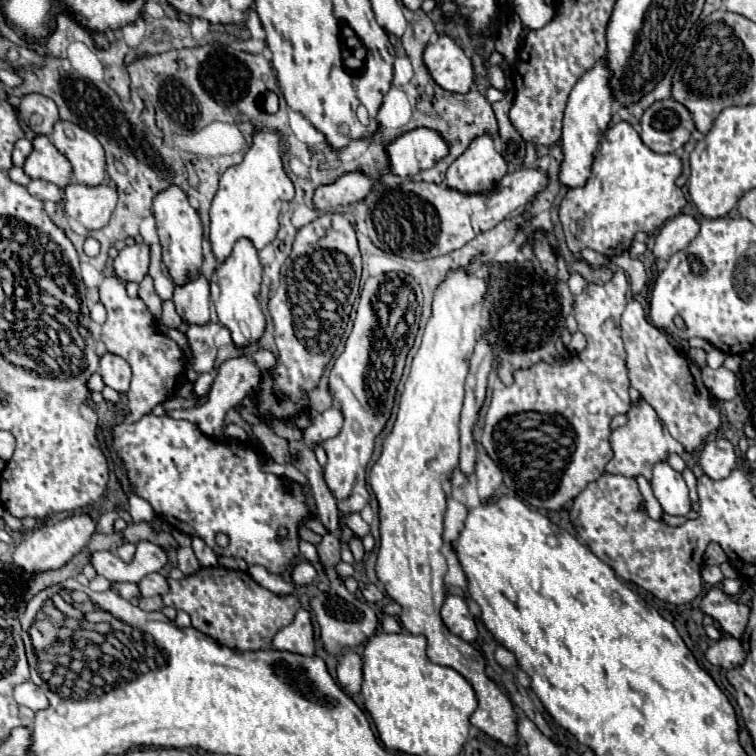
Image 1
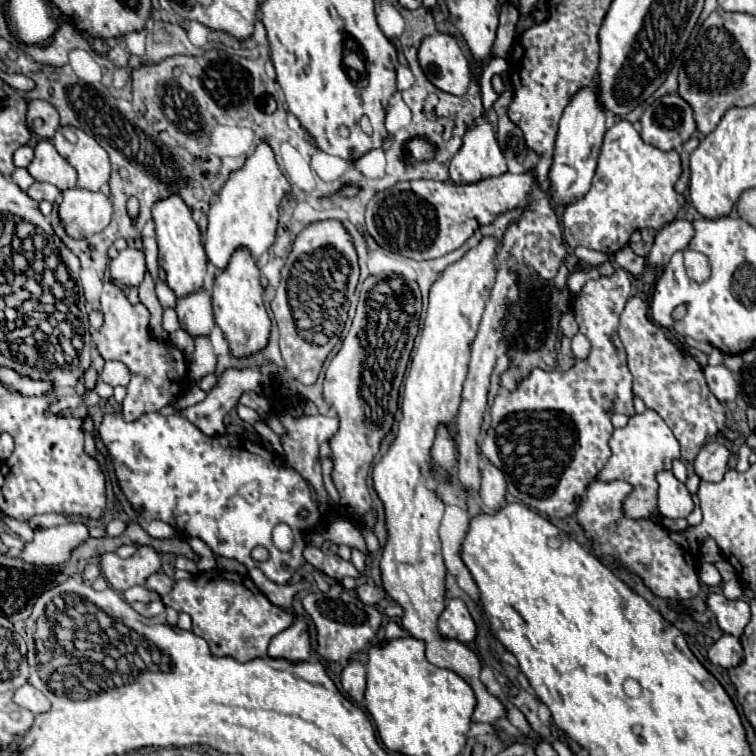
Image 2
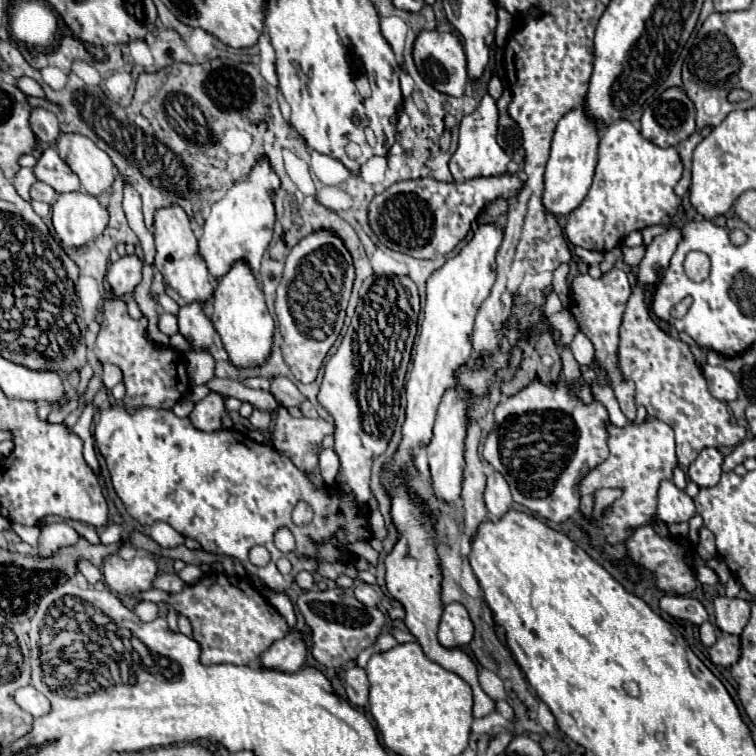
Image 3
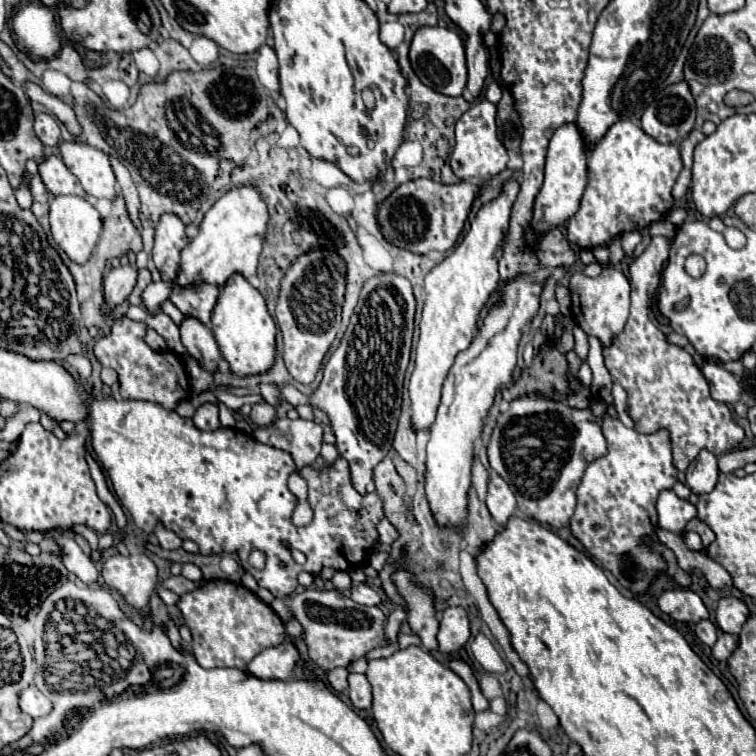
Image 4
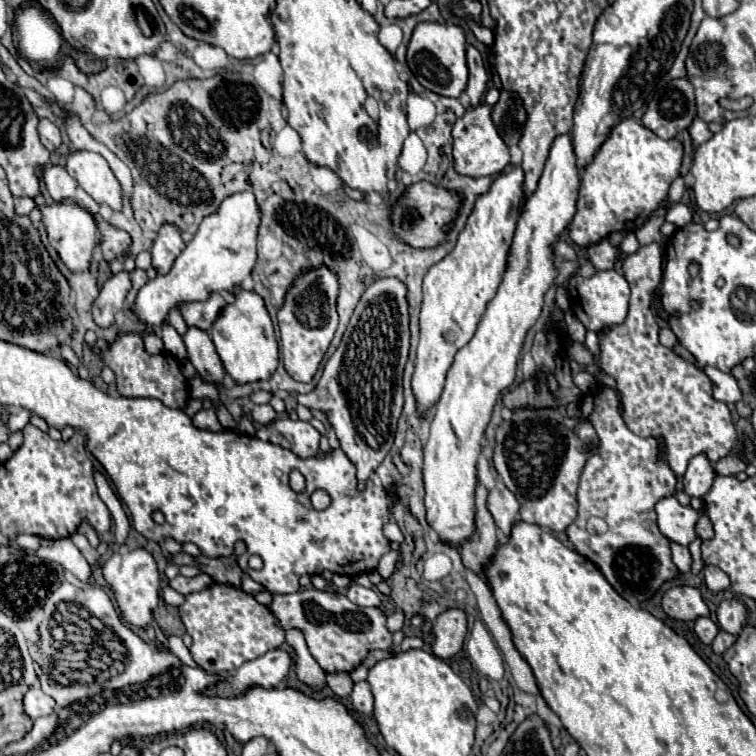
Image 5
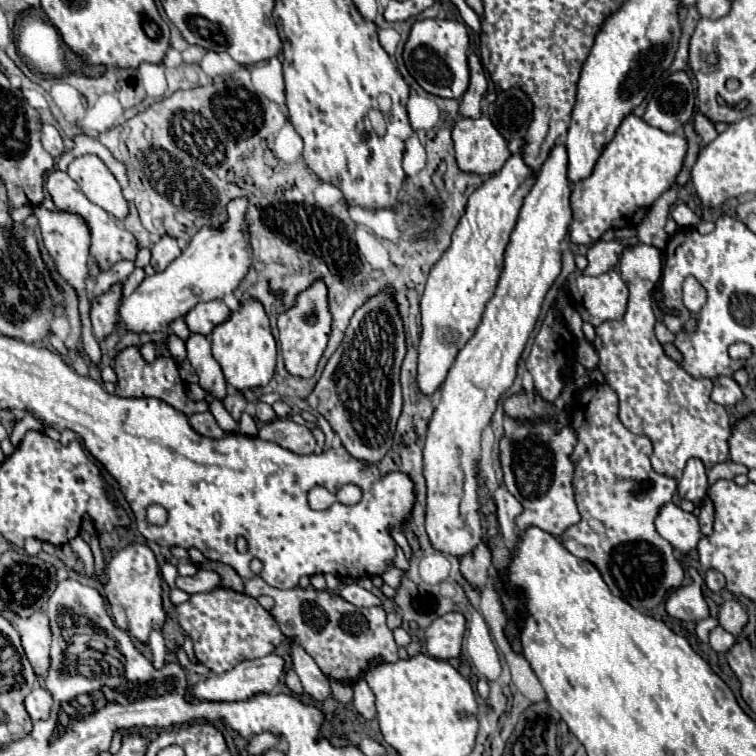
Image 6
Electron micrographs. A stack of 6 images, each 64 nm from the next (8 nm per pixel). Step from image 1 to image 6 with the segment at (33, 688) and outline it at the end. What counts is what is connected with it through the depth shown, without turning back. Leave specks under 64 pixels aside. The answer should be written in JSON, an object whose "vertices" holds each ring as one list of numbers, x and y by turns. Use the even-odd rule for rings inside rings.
{"vertices":[[42,686,34,688,28,696,26,696,26,712,30,714,30,718,36,720,46,720,50,716,52,710,52,696,48,690,44,690]]}

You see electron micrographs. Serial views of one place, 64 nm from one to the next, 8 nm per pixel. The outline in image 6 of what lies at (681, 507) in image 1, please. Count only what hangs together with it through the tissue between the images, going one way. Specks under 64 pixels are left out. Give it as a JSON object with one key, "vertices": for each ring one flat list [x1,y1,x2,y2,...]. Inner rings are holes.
{"vertices":[[674,502,662,506,654,524,656,532,664,540,668,540,674,546,674,550,680,552,684,558,690,556,690,550,694,550,702,538,698,518,678,508]]}

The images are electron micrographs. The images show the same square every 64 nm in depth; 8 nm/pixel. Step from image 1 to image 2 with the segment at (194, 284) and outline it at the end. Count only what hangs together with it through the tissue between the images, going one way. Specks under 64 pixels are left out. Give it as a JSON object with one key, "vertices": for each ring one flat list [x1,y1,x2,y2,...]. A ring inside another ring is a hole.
{"vertices":[[204,290,180,298,176,304,176,312,180,328,186,330,190,336,210,336,212,328,216,326,210,296]]}

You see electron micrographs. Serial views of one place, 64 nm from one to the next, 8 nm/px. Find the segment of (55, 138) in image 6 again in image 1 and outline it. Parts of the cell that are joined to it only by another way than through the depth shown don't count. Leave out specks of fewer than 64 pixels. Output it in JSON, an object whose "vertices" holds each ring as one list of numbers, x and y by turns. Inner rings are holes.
{"vertices":[[28,94,28,96,20,98,18,114,36,134,50,136,54,124,58,122,56,104,52,104,52,100,48,100,46,96,40,96,40,94]]}

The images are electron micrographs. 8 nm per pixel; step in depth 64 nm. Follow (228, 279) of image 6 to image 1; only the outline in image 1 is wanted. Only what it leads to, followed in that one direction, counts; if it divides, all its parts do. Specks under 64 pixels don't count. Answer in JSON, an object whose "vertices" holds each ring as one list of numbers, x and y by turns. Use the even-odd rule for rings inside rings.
{"vertices":[[256,132,242,164,224,172,210,206,210,246,218,264,230,256,232,246,240,238,248,238,256,250,262,250,276,238,282,204,294,198,294,184,282,168,280,142,282,136,278,132]]}

